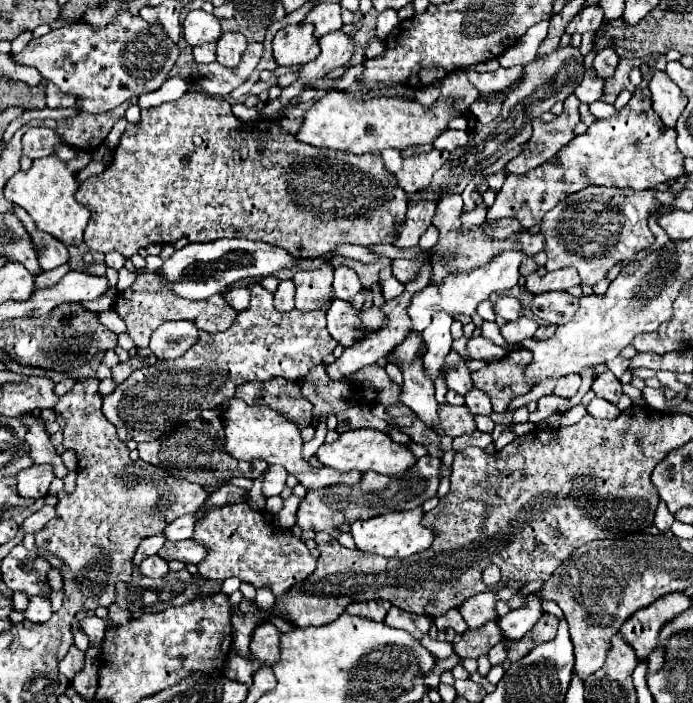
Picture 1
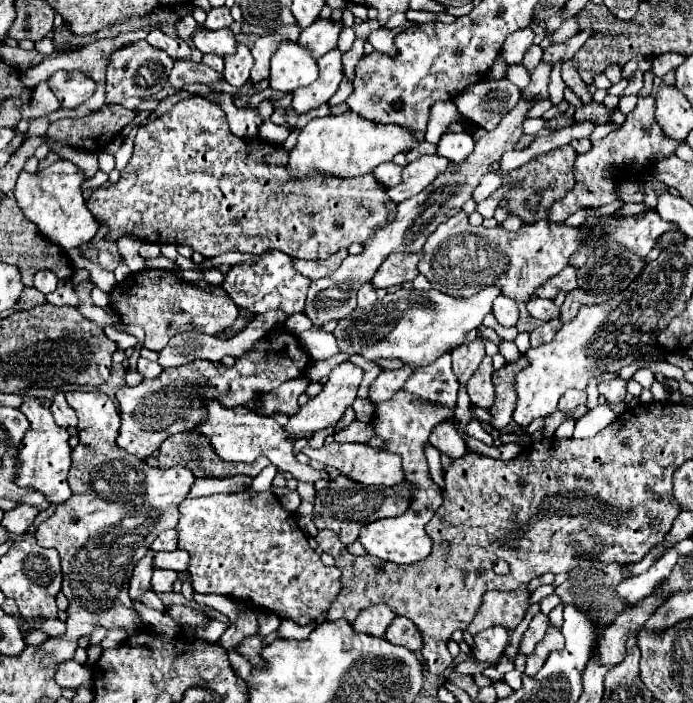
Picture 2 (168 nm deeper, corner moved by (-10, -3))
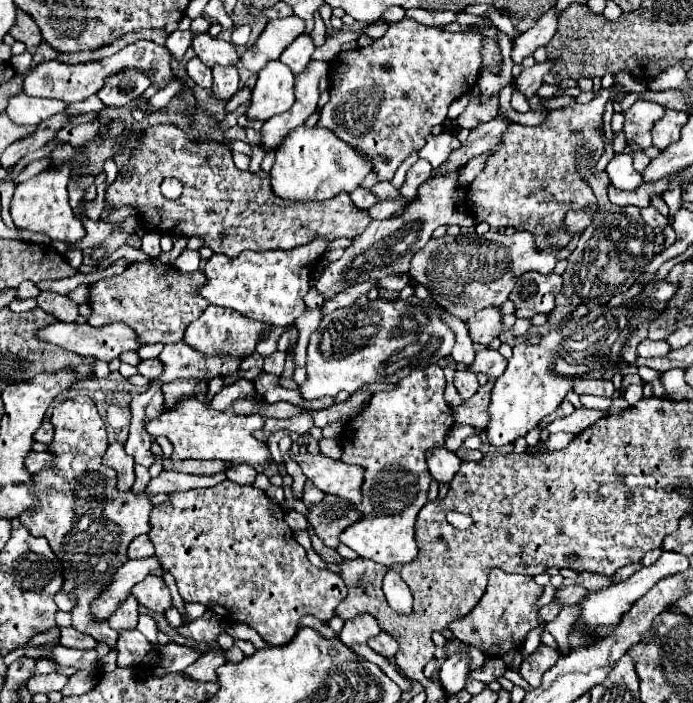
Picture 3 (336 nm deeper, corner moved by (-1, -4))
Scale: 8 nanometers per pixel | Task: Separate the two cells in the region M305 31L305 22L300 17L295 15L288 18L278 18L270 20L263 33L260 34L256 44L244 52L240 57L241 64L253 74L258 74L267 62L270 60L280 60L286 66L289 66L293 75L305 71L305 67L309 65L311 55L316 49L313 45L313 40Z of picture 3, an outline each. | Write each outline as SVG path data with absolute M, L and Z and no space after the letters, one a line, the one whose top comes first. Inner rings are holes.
M295 15L270 20L256 44L240 57L241 64L257 75L267 62L277 60L289 43L304 31L305 22Z
M307 33L301 34L292 43L289 43L288 48L284 49L278 60L289 66L293 75L298 75L305 71L305 67L312 61L311 55L316 49L313 44L313 40Z

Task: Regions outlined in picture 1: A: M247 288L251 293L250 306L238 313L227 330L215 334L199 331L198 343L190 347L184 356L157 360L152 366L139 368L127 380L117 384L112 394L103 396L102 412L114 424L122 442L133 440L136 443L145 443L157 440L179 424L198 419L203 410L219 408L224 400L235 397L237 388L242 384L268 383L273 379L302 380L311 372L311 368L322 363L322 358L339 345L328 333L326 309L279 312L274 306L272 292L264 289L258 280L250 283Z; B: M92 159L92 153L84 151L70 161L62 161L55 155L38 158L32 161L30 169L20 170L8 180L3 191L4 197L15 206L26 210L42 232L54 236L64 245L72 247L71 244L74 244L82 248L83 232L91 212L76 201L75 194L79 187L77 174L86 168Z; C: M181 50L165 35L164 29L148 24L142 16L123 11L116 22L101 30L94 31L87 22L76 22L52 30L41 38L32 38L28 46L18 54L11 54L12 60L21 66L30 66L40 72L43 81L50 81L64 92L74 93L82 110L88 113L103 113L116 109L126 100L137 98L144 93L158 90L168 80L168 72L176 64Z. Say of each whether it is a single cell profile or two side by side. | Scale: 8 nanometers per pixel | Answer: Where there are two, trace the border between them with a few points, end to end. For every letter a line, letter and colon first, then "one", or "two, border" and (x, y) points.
A: one
B: one
C: one

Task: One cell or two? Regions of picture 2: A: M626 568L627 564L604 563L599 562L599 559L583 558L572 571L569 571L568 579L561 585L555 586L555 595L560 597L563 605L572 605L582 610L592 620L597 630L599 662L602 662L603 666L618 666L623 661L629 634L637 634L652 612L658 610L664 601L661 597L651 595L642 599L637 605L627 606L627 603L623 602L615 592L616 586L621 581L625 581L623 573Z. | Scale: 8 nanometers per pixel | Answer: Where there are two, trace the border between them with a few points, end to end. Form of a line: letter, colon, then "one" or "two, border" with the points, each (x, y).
A: two, border (629, 607), (601, 633), (600, 638), (596, 641)

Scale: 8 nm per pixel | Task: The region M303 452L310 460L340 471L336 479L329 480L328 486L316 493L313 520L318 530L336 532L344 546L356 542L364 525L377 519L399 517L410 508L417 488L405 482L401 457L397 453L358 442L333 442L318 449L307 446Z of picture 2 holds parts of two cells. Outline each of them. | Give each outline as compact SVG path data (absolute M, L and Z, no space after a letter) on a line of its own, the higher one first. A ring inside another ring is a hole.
M333 442L331 445L323 445L318 449L313 449L311 446L304 447L303 452L310 460L335 467L346 478L365 483L366 486L389 487L405 482L400 455L388 452L383 447L372 447L372 445L358 442Z
M340 474L328 486L315 495L314 526L318 530L328 529L336 532L344 546L355 543L364 525L377 519L399 517L408 511L412 504L416 486L403 482L394 486L366 486Z

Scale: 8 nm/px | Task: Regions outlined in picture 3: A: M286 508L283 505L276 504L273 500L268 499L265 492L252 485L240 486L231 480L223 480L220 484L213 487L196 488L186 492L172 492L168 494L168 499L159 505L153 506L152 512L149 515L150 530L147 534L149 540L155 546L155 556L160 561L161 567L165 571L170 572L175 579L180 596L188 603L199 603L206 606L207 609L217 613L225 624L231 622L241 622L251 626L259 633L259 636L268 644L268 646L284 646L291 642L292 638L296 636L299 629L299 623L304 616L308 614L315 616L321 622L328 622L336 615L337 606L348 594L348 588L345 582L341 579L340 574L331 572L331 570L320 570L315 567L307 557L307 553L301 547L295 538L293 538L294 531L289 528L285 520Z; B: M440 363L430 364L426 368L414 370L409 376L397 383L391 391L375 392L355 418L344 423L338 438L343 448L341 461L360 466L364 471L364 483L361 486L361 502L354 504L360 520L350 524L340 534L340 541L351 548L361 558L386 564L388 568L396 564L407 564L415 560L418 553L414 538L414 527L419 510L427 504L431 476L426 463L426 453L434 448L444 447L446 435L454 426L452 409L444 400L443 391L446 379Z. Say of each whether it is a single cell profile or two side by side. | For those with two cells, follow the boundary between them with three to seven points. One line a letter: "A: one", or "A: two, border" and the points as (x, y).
A: one
B: one

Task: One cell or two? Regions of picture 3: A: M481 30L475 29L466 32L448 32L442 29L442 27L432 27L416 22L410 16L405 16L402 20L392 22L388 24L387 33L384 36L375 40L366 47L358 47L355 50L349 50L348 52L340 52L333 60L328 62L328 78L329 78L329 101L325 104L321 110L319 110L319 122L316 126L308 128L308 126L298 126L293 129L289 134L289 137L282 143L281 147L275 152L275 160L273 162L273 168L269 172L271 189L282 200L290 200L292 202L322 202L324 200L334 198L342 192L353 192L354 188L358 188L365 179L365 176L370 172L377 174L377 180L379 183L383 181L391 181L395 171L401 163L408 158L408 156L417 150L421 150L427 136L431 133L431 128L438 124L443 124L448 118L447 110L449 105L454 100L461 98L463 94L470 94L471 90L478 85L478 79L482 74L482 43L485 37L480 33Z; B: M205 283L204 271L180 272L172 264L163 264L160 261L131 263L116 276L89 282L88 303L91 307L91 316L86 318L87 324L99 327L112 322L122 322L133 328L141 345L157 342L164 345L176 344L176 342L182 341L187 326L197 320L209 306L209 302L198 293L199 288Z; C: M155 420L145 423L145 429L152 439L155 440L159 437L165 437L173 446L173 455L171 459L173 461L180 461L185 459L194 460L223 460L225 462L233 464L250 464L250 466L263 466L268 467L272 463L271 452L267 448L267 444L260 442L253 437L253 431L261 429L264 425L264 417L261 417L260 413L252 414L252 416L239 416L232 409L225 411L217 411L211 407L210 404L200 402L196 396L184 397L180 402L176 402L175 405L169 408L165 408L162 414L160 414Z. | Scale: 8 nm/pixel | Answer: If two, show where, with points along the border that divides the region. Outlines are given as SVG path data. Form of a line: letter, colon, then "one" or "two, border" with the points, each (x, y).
A: two, border (316, 125), (329, 129), (367, 158), (371, 165), (370, 171)
B: one
C: one

